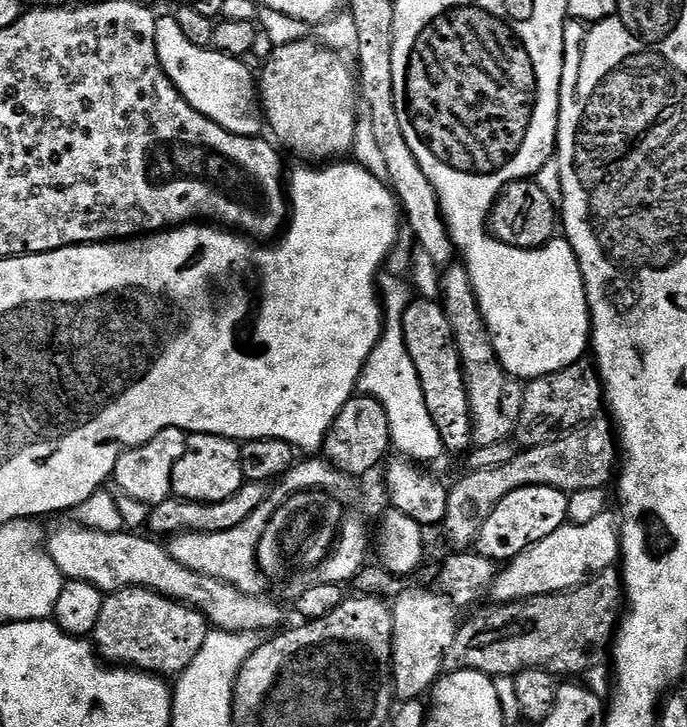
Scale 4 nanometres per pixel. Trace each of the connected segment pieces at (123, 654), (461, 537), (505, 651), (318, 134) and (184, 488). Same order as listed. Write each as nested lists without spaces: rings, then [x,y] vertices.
[[[123,588],[120,592],[105,595],[102,615],[98,617],[98,626],[94,633],[94,644],[105,661],[131,662],[141,669],[155,670],[172,678],[184,672],[190,662],[194,662],[194,654],[202,650],[202,642],[206,642],[209,631],[208,618],[199,608],[164,596],[151,588]]]
[[[608,418],[589,420],[587,424],[581,424],[550,444],[524,448],[502,466],[490,466],[490,470],[465,471],[465,476],[449,487],[442,531],[448,535],[453,549],[471,549],[479,541],[486,518],[490,518],[494,506],[498,506],[506,494],[514,494],[514,490],[530,486],[551,486],[569,494],[578,490],[608,488],[617,472],[618,436],[613,421]]]
[[[610,567],[568,592],[531,596],[491,607],[457,627],[454,646],[448,651],[448,672],[474,670],[493,678],[515,678],[519,672],[537,668],[557,678],[579,677],[609,659],[626,597],[621,573]]]
[[[312,38],[295,41],[293,44],[273,47],[272,57],[264,64],[264,73],[258,76],[258,95],[262,105],[262,115],[267,127],[272,128],[271,135],[281,145],[285,144],[304,162],[332,162],[344,158],[353,151],[355,146],[355,130],[358,117],[358,80],[348,69],[345,58],[339,51],[317,45]]]
[[[198,432],[188,437],[188,449],[178,466],[174,466],[172,475],[172,496],[194,502],[222,502],[230,494],[238,494],[245,483],[242,462],[240,461],[240,444],[229,436],[215,436]]]

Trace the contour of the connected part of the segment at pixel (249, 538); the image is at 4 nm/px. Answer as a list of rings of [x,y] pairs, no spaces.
[[[266,498],[262,502],[262,506],[258,506],[258,510],[254,510],[254,514],[250,514],[250,518],[246,518],[246,522],[242,522],[230,530],[177,532],[167,541],[168,553],[195,572],[202,572],[212,578],[226,581],[251,596],[264,596],[266,577],[260,570],[260,563],[256,560],[256,555],[262,534],[266,534],[268,523],[272,521],[273,514],[280,509],[280,506],[279,499]]]

